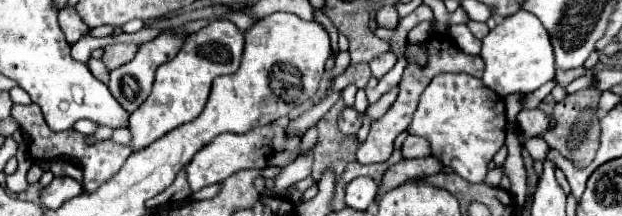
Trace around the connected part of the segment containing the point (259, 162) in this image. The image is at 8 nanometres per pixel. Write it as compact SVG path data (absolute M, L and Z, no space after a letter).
M256 127L248 133L242 135L234 135L234 133L224 133L220 137L216 137L212 143L208 143L204 149L200 149L196 153L196 157L190 161L190 165L186 167L186 177L190 183L192 193L200 191L206 185L224 181L226 177L230 177L232 173L240 171L240 169L262 169L268 165L288 165L296 159L298 153L298 143L300 137L290 137L286 133L286 129L280 127Z

